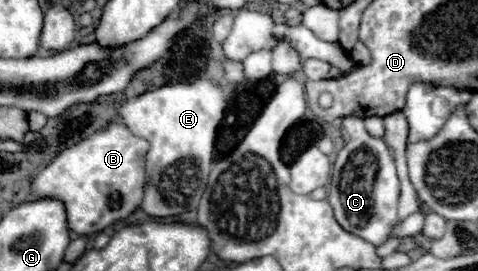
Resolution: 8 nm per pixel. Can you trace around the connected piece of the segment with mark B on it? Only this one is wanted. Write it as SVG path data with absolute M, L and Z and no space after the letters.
M111 123L107 129L95 131L93 135L81 139L73 147L61 151L33 181L33 199L55 197L65 203L69 229L77 235L91 235L103 231L107 225L127 219L133 211L141 207L143 187L145 187L145 153L149 143L143 137L133 135L123 123Z

